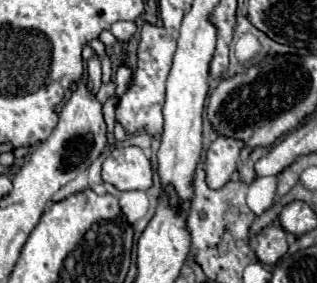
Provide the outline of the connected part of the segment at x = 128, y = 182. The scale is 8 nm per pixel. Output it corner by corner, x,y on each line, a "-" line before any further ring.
118,146
102,164
102,178
118,190
148,190
152,166
138,146

